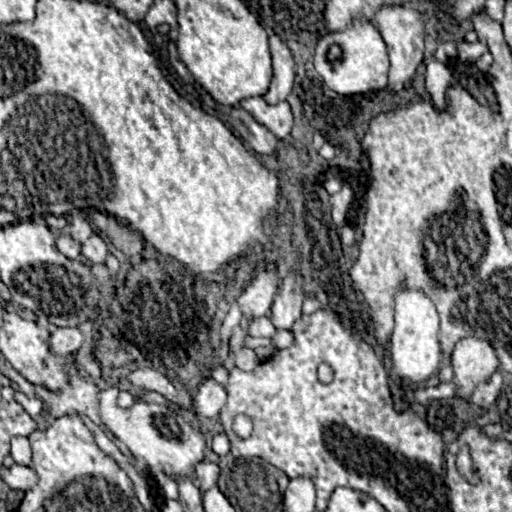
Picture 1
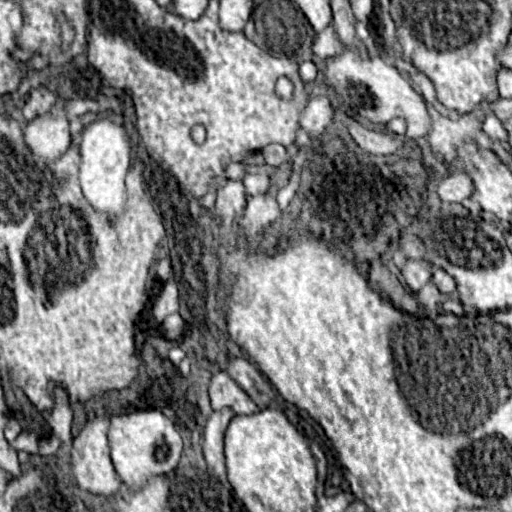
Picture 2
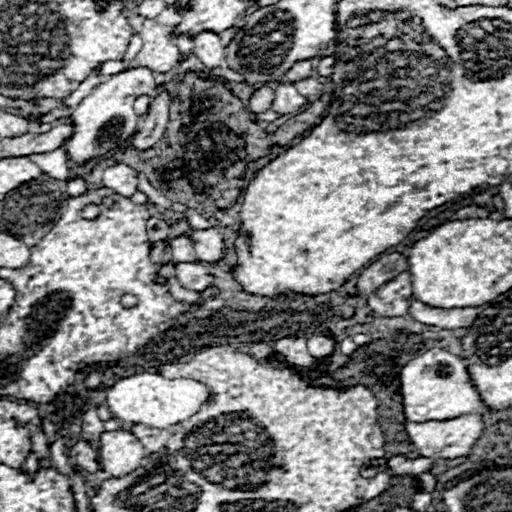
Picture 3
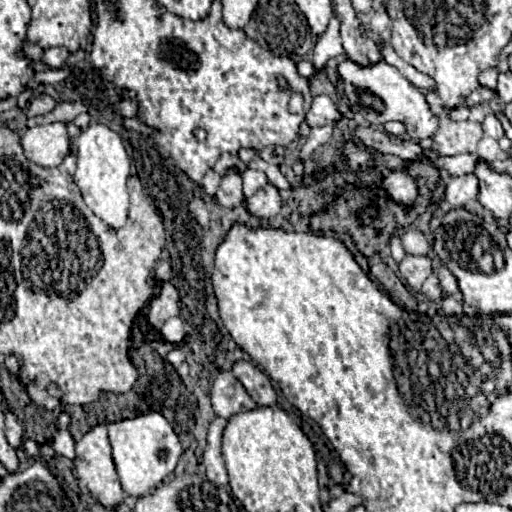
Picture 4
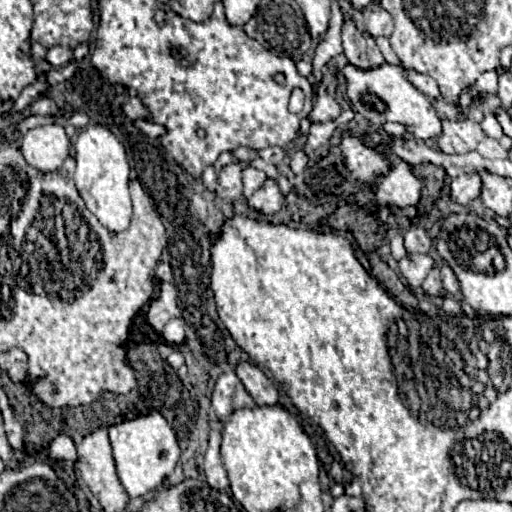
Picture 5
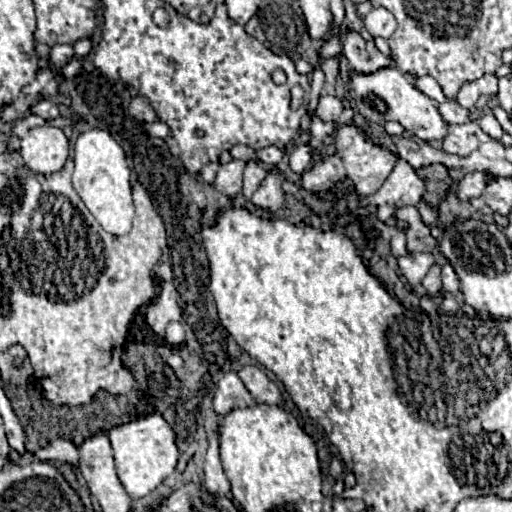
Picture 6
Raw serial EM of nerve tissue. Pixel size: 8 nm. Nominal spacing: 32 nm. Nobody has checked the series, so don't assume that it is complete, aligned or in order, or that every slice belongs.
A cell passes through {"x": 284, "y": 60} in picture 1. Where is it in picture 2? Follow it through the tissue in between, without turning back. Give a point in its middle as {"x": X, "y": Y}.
{"x": 214, "y": 432}

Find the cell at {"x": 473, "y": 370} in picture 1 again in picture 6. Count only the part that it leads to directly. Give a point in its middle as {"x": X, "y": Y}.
{"x": 45, "y": 148}

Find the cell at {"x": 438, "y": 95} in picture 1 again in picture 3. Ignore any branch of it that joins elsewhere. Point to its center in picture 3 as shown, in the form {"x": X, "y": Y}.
{"x": 400, "y": 464}

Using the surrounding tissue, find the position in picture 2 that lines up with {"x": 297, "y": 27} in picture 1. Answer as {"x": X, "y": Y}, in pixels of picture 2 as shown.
{"x": 195, "y": 481}

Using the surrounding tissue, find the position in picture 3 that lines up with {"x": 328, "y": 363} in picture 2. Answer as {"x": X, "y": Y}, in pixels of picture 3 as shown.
{"x": 370, "y": 195}

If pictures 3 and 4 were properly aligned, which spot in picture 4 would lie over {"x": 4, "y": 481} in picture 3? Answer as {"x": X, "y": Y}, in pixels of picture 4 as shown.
{"x": 7, "y": 28}

